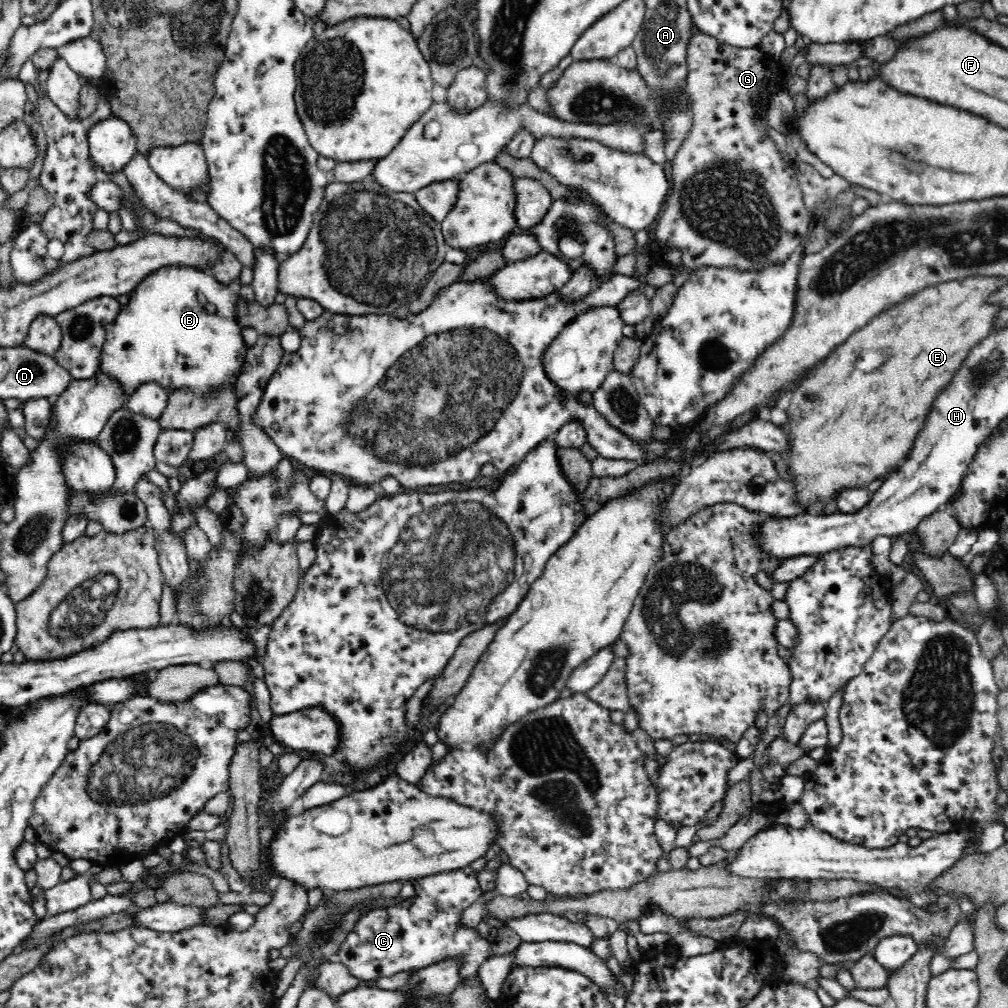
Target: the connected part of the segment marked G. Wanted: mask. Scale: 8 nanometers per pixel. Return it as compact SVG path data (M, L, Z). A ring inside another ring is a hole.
M695 25L691 29L691 34L688 47L686 48L686 64L688 67L688 74L686 74L686 86L685 92L690 95L692 99L692 108L690 110L693 116L693 122L688 136L684 138L678 152L674 154L674 158L670 160L670 188L668 188L668 196L664 200L664 206L659 211L658 217L654 220L653 228L650 228L649 246L655 249L655 252L662 251L662 245L678 249L681 252L680 264L670 267L673 271L678 272L681 269L687 270L690 274L700 267L716 267L716 268L731 268L738 269L738 271L757 271L763 269L764 266L783 263L790 258L794 252L799 251L801 241L806 232L808 232L808 223L812 214L808 212L806 205L802 198L802 191L798 177L794 168L784 165L784 161L780 159L778 151L776 151L776 145L774 141L764 134L764 131L760 131L756 125L754 125L755 108L753 105L763 102L768 99L771 92L780 90L784 85L780 82L782 76L786 76L786 70L780 58L776 60L774 57L762 52L759 48L736 48L729 46L724 42L718 41L718 39L704 35L698 31L698 27Z

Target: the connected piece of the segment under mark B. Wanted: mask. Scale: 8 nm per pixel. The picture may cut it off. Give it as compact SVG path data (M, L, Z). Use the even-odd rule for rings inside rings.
M178 264L178 266L162 266L162 268L154 270L154 272L150 272L150 274L128 294L127 304L122 306L122 310L118 312L118 316L114 318L112 325L106 328L106 340L104 340L102 352L100 352L98 373L108 375L108 378L112 379L112 381L118 385L118 389L126 395L126 400L128 400L131 394L134 394L134 391L139 386L146 383L156 383L166 389L168 394L178 389L188 389L188 391L192 391L192 393L198 397L203 397L212 391L221 391L227 386L234 386L247 359L248 350L248 345L241 335L243 327L239 323L239 320L237 320L237 304L240 300L240 289L242 286L238 278L234 278L232 282L220 282L208 271L200 270L193 266L182 266L181 264Z

